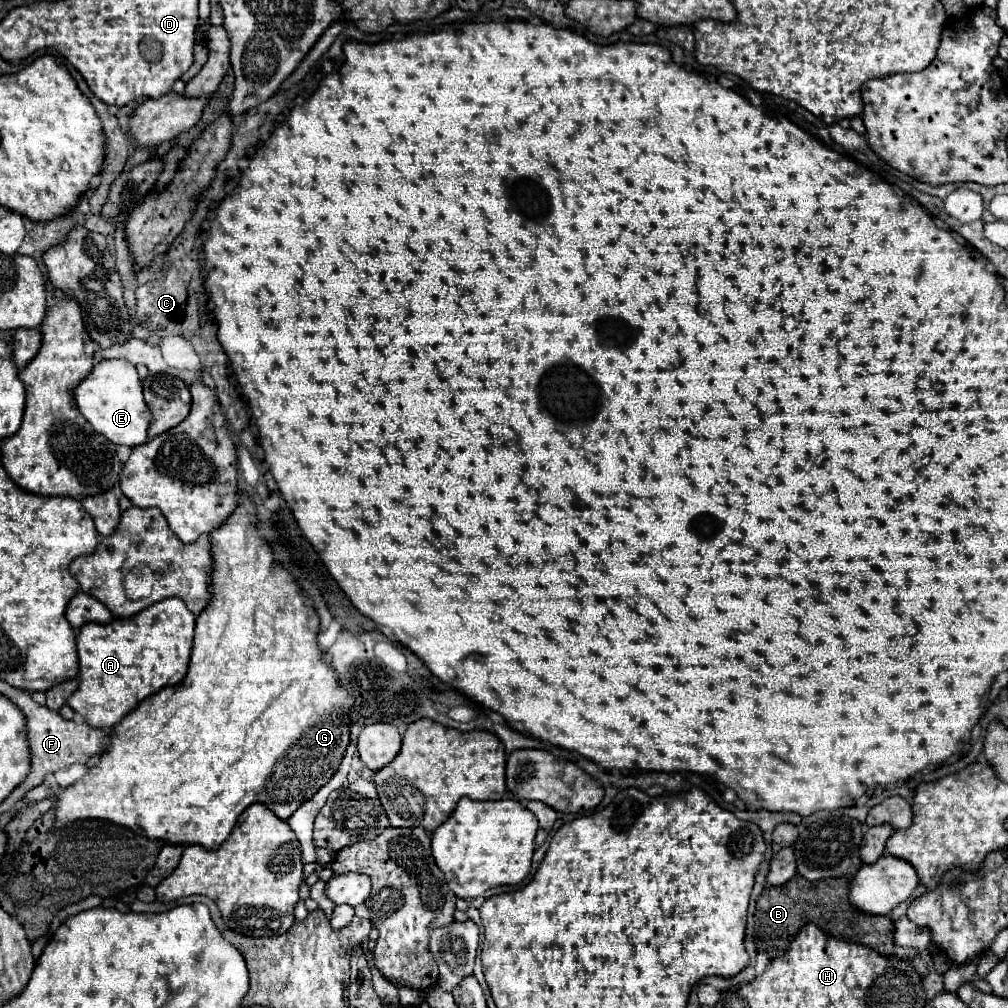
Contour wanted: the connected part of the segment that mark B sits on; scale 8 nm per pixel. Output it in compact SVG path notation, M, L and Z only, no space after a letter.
M801 876L791 878L791 882L785 882L783 886L765 886L755 902L755 916L753 922L747 912L747 930L745 930L745 948L751 956L751 966L755 964L755 956L759 952L765 952L771 960L785 954L801 926L815 924L821 930L825 930L829 936L845 940L845 942L857 942L861 946L867 946L875 950L881 956L893 956L893 922L889 916L867 916L857 912L849 904L849 884L845 878L837 878L827 884L827 880L819 882L807 882Z

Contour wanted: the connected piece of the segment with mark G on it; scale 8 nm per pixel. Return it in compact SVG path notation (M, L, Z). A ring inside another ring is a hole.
M239 494L237 508L233 514L209 534L211 540L211 556L213 556L213 568L211 568L211 598L203 612L197 616L195 624L195 644L193 654L189 662L187 678L177 688L163 688L157 694L151 694L139 706L129 712L117 726L111 728L111 740L101 752L101 758L95 766L87 768L87 774L77 780L75 784L67 786L55 796L55 830L65 828L67 824L73 824L77 820L105 820L123 828L129 828L133 832L145 834L151 840L163 840L167 844L181 844L181 846L203 846L205 850L217 850L221 842L231 834L239 814L249 808L251 804L265 804L277 818L287 820L303 802L311 800L321 786L325 786L331 776L337 772L345 750L351 740L351 706L355 702L355 694L351 690L345 690L339 686L339 674L327 660L323 660L325 652L319 648L317 634L319 634L319 616L311 604L305 604L305 592L293 578L293 574L279 564L275 564L275 556L271 546L257 534L257 508L255 502L247 494Z

